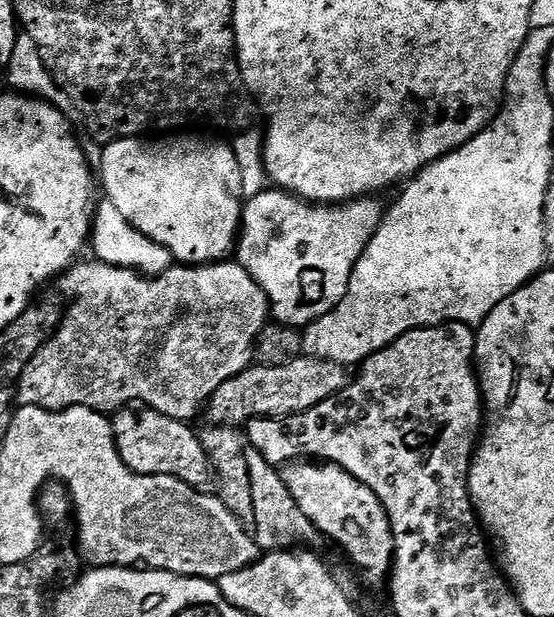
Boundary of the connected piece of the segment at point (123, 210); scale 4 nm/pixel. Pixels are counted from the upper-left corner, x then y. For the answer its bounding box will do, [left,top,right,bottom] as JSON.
[99,132,243,266]

